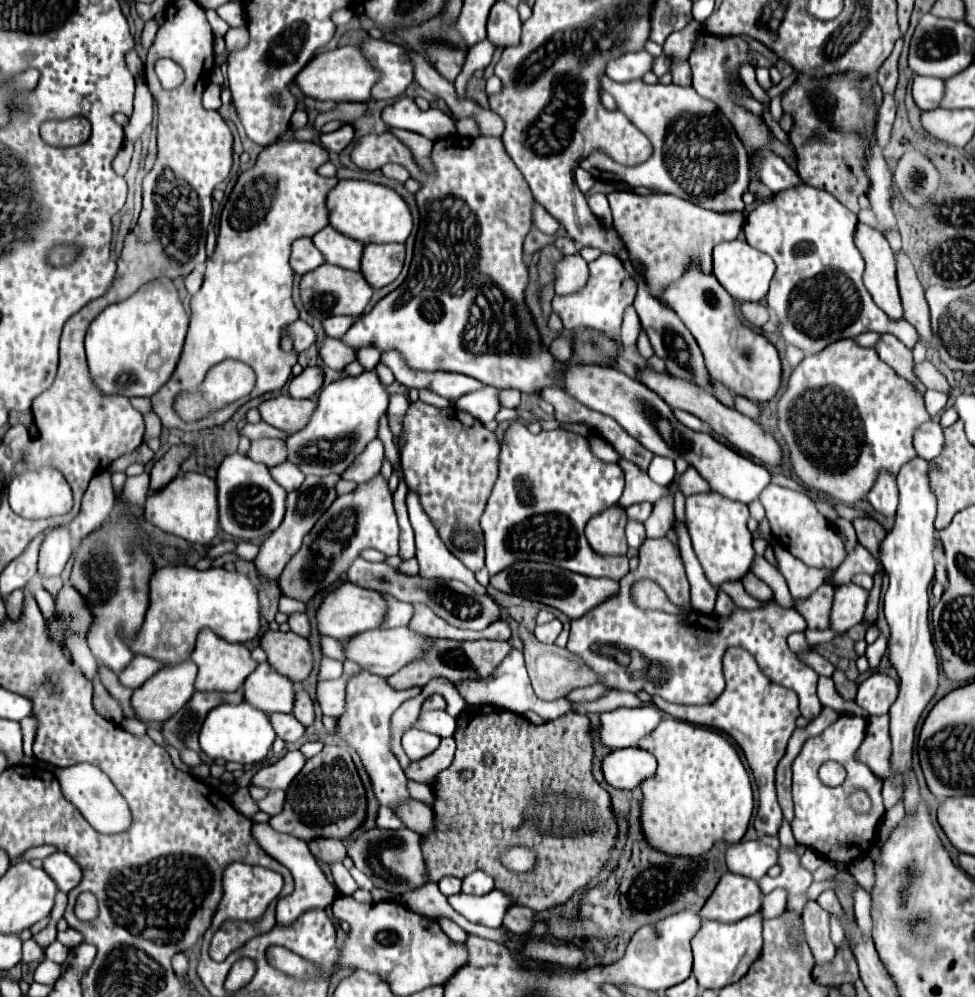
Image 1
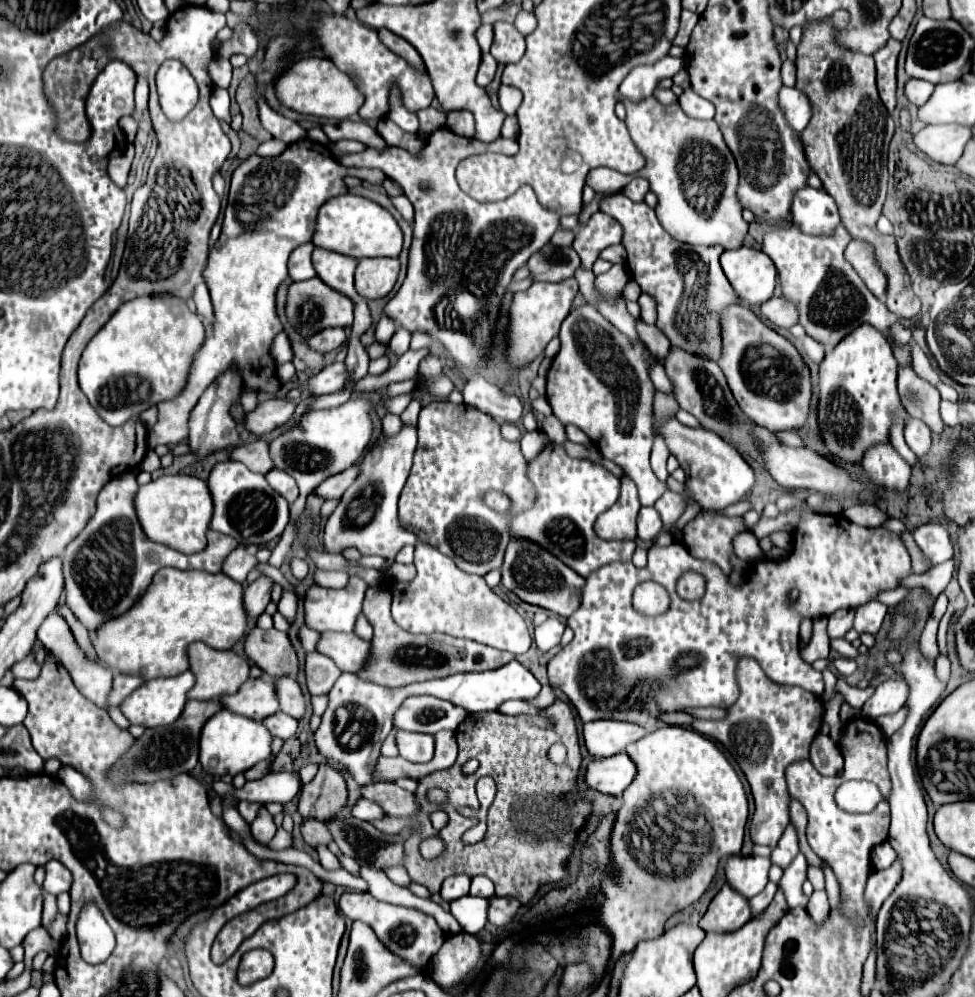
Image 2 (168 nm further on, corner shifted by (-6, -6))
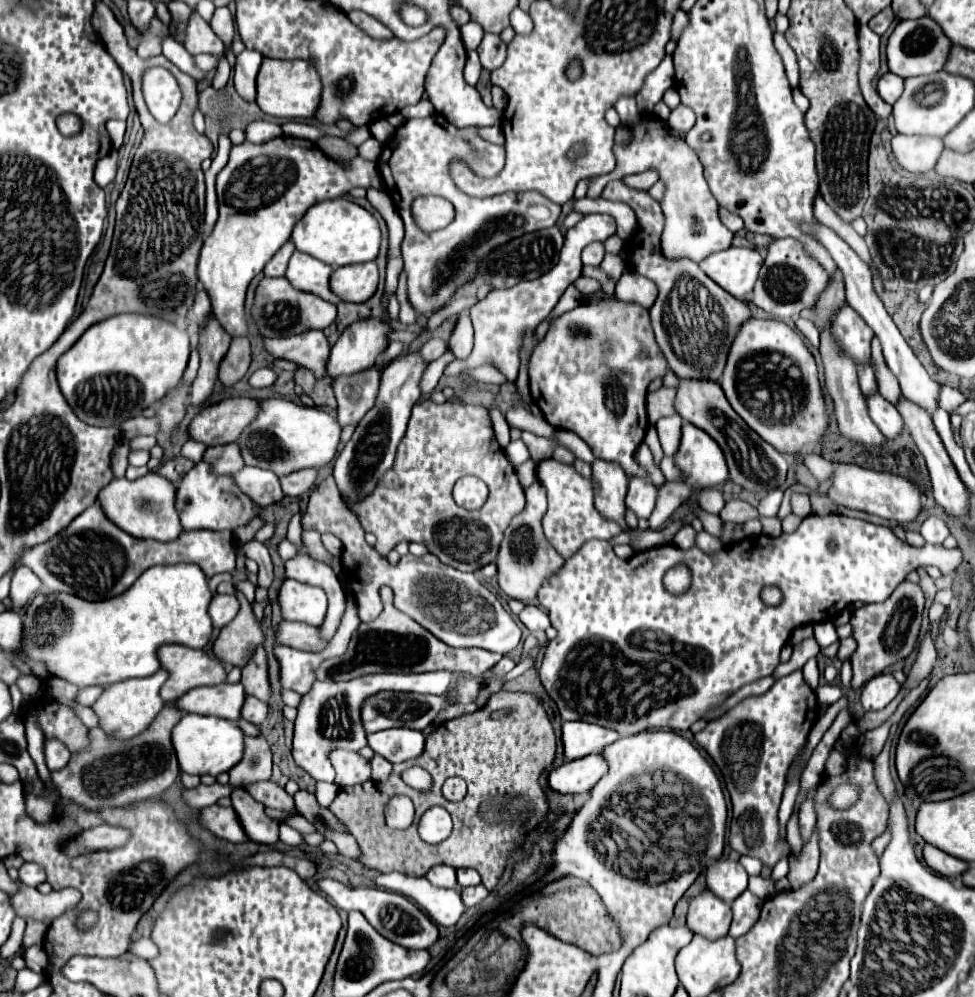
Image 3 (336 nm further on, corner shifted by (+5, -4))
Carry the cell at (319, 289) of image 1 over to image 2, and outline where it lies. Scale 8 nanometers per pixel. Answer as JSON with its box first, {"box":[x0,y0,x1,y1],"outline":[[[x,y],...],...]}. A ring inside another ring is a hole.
{"box":[285,277,353,337],"outline":[[[313,277],[313,279],[289,285],[285,315],[291,327],[299,331],[301,337],[307,337],[327,327],[349,327],[353,323],[353,303],[345,295],[327,287],[319,277]]]}

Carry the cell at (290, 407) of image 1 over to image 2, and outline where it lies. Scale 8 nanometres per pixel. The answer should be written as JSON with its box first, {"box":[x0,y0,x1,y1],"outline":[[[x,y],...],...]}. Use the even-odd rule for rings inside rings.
{"box":[243,399,295,437],"outline":[[[267,399],[245,415],[243,425],[249,433],[261,437],[265,433],[275,431],[285,421],[289,421],[293,411],[295,411],[295,403],[289,399]]]}

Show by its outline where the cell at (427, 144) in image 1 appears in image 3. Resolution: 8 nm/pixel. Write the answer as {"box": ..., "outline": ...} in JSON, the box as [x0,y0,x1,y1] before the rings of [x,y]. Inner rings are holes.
{"box":[370,119,394,143],"outline":[[[378,119],[378,121],[372,121],[372,123],[370,123],[370,133],[372,133],[380,143],[384,143],[384,141],[388,141],[388,137],[394,133],[394,127],[392,127],[386,119]]]}

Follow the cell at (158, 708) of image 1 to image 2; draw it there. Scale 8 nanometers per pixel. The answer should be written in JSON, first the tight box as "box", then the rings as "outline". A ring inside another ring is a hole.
{"box":[119,671,195,727],"outline":[[[185,671],[175,677],[145,681],[139,689],[135,689],[135,693],[131,693],[131,697],[127,697],[127,701],[123,701],[123,705],[119,705],[119,709],[131,725],[141,725],[141,727],[171,725],[181,715],[187,703],[187,691],[193,687],[193,683],[195,683],[195,677],[191,671]]]}

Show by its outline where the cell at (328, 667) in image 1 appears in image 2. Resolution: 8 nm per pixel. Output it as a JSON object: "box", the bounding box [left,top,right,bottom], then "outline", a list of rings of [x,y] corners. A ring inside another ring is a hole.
{"box":[305,651,341,695],"outline":[[[317,651],[305,653],[305,679],[311,695],[325,695],[331,691],[333,683],[339,679],[341,669],[327,655]]]}

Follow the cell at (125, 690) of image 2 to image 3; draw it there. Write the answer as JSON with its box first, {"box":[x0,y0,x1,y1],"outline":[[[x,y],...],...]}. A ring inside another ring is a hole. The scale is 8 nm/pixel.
{"box":[78,685,104,705],"outline":[[[90,685],[90,687],[84,687],[80,693],[78,693],[78,703],[80,705],[94,705],[94,701],[102,695],[102,691],[104,691],[104,687],[100,687],[100,685]]]}

